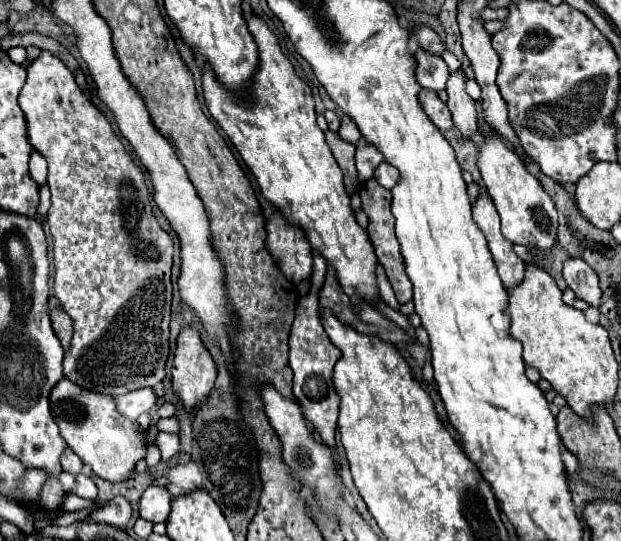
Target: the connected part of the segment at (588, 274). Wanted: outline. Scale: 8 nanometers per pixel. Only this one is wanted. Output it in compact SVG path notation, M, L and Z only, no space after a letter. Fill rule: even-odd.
M566 259L564 261L564 279L568 287L576 293L578 299L586 301L590 307L600 307L600 285L594 269L582 259Z

